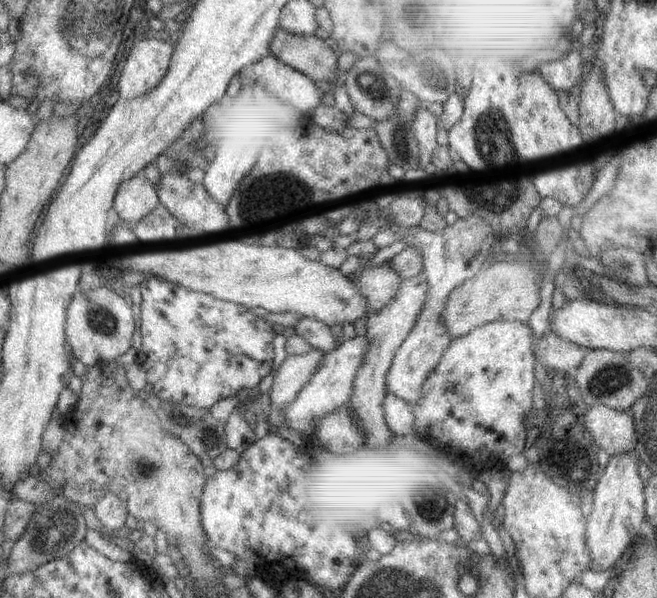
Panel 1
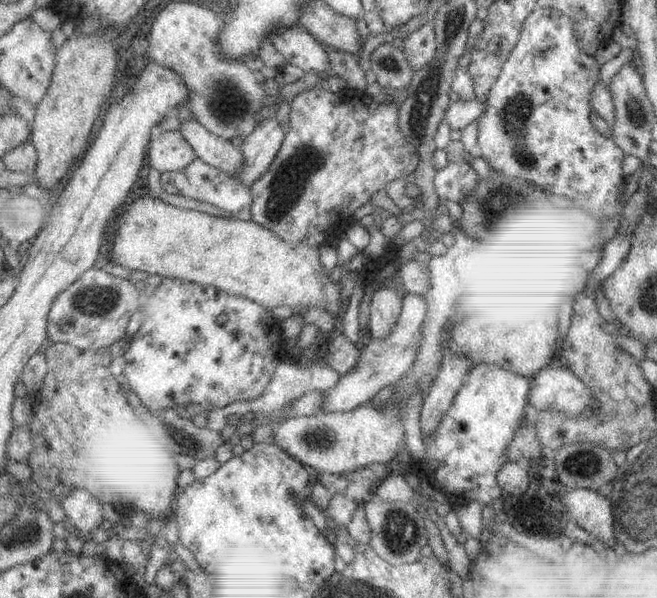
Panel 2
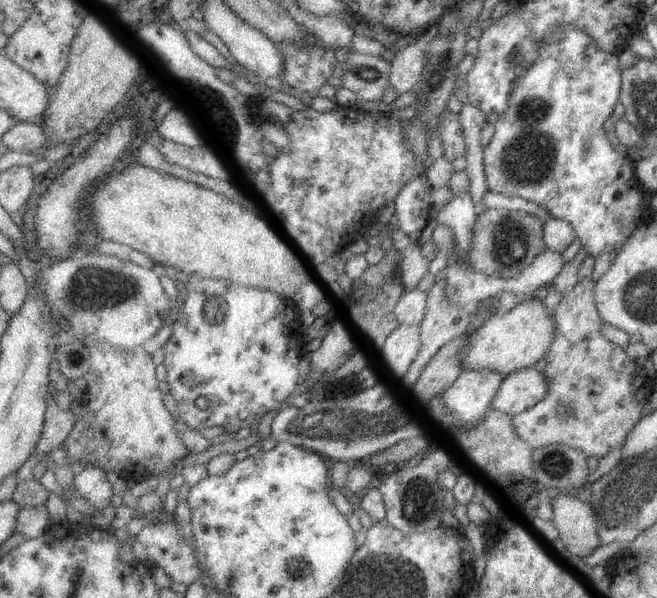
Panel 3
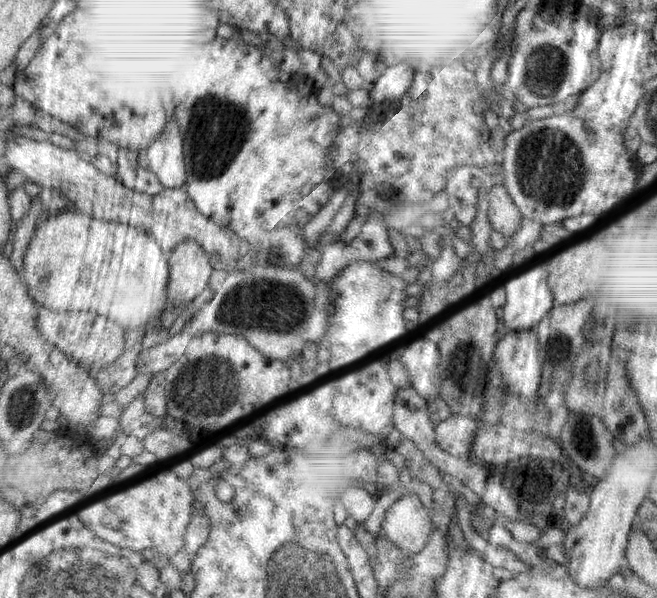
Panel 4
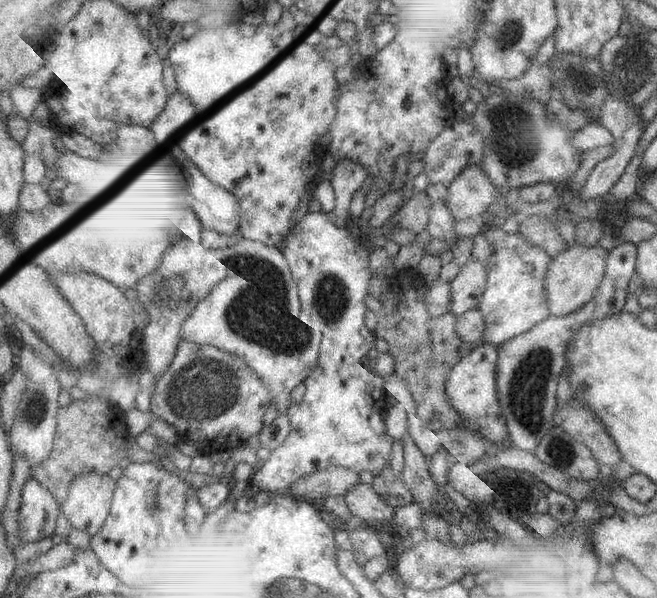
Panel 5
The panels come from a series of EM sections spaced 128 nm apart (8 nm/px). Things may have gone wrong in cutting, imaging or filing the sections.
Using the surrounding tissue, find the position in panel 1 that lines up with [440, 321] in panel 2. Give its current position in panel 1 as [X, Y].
[447, 295]

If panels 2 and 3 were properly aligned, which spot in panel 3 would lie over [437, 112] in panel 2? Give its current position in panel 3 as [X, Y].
[433, 127]

